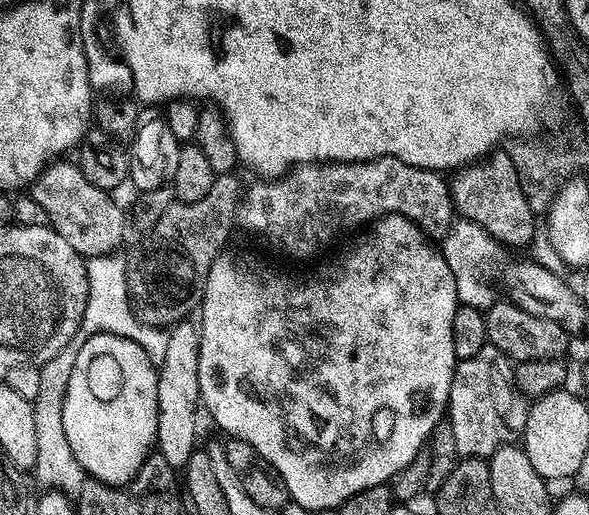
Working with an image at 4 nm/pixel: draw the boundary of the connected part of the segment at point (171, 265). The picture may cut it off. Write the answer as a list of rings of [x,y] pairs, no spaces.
[[[229,174],[217,176],[215,185],[207,193],[207,197],[200,201],[183,203],[175,201],[159,217],[159,221],[144,236],[145,247],[137,251],[137,260],[128,264],[129,273],[129,302],[138,319],[146,327],[172,328],[174,323],[182,322],[186,317],[198,310],[201,299],[205,295],[207,273],[211,273],[211,265],[217,260],[221,247],[229,239],[229,230],[234,230],[237,209],[243,198],[243,187],[233,187],[229,183]]]

